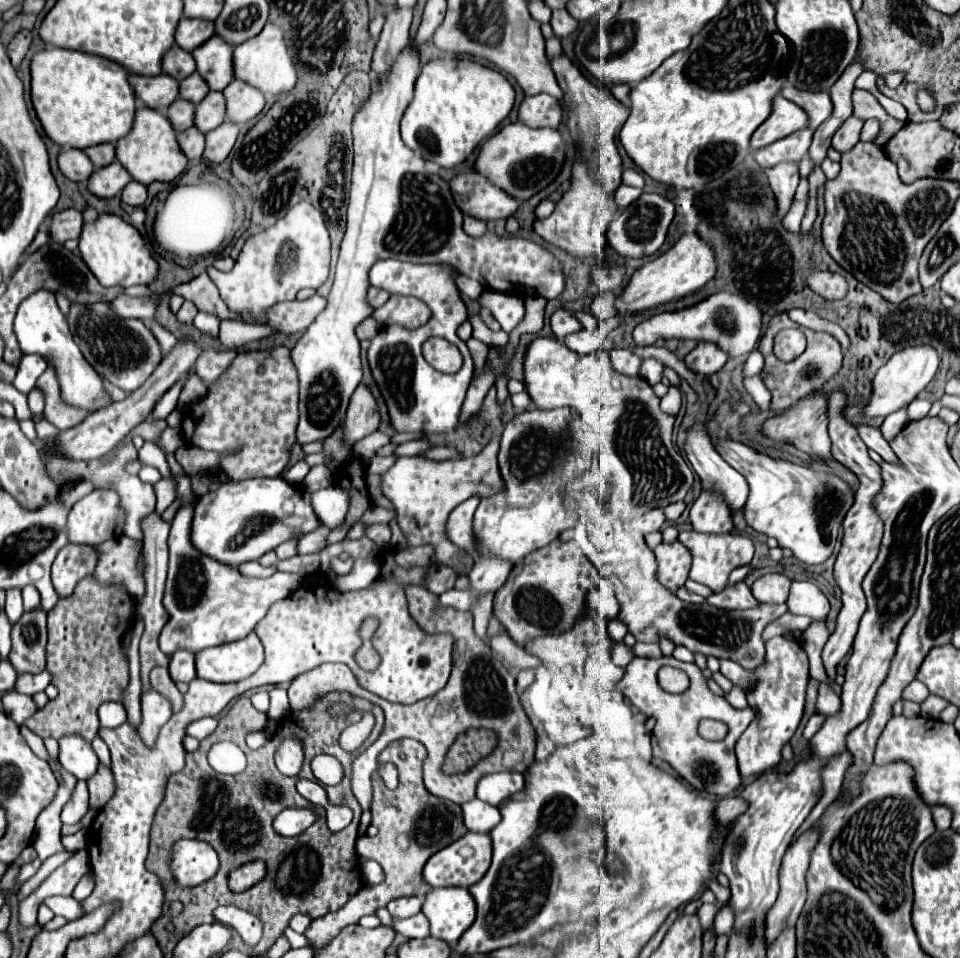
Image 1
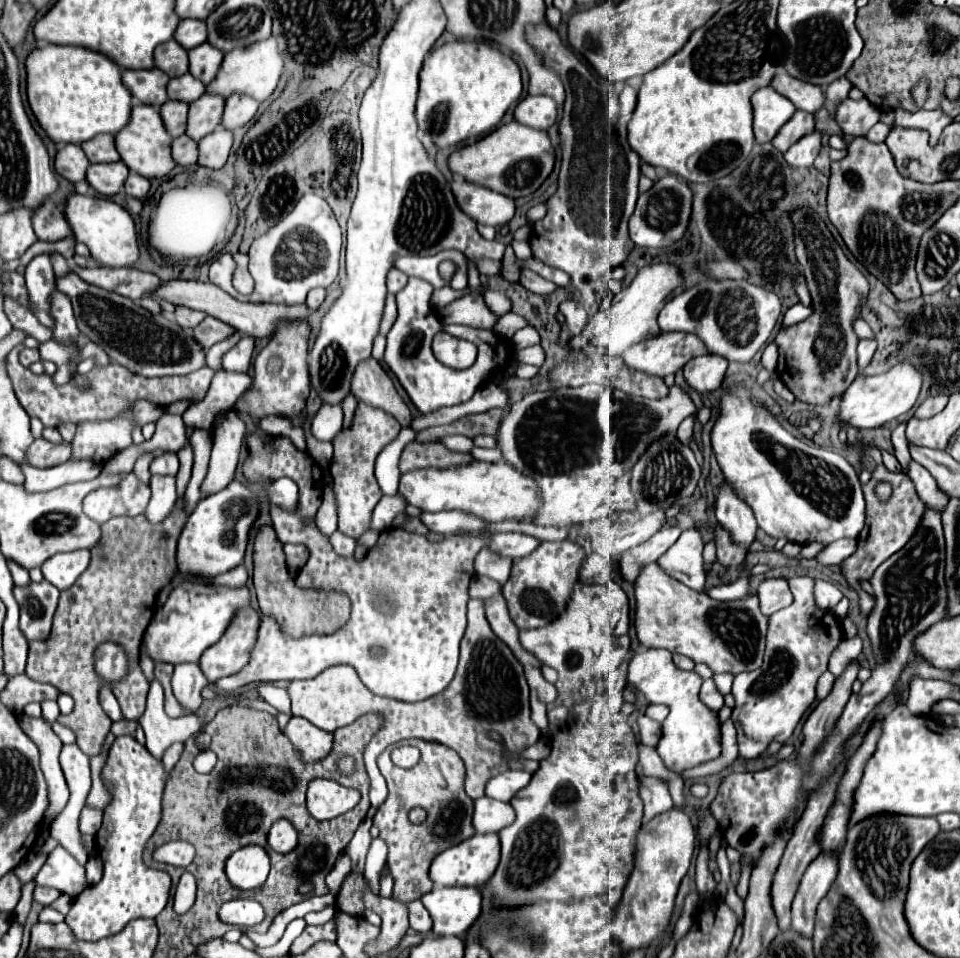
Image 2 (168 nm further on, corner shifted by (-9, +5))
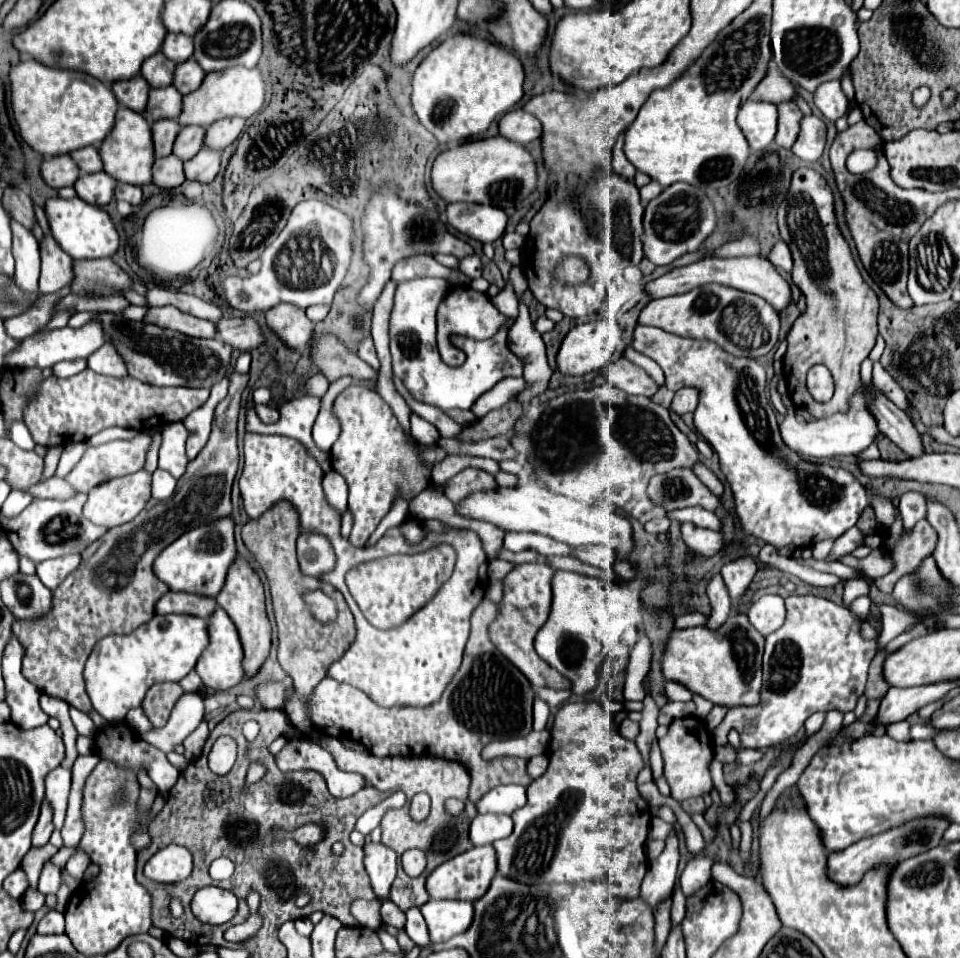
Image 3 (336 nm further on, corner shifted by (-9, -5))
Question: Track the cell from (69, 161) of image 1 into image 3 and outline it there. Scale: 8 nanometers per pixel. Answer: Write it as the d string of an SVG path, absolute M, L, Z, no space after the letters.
M57 155L57 157L49 157L41 163L41 177L53 189L71 187L75 183L75 179L79 177L79 169L75 167L75 163L69 155Z

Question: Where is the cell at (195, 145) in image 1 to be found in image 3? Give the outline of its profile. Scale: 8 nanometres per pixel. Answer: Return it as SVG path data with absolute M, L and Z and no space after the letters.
M175 155L163 157L163 159L155 159L153 163L153 183L161 189L173 189L179 187L185 181L183 175L183 161L177 159Z

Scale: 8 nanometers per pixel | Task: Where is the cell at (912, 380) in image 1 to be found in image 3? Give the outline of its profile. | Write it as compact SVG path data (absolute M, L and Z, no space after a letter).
M866 358L861 365L861 389L857 391L857 395L851 397L851 405L847 413L837 413L831 417L823 417L823 419L813 419L807 423L799 423L795 419L794 405L788 395L782 395L782 400L787 408L787 417L785 421L779 425L781 429L781 437L783 443L799 453L799 455L809 455L809 457L819 457L819 459L833 459L833 457L845 457L845 455L859 455L863 449L867 449L875 437L879 435L877 423L871 417L871 413L867 411L867 403L863 397L863 387L872 383L873 362Z

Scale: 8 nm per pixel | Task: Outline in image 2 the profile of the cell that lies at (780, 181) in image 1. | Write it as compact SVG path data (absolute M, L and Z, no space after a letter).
M811 133L807 137L803 137L803 141L797 141L787 153L785 153L785 161L791 167L811 167L815 157L819 155L819 147L821 147L821 135Z

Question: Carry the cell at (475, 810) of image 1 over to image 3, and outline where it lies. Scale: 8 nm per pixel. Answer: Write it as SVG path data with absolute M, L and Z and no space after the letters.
M477 815L471 823L471 843L473 845L489 845L497 839L511 835L513 821L509 815Z

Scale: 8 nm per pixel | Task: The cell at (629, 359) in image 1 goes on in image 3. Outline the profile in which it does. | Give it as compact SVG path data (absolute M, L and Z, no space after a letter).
M657 327L645 329L645 341L641 341L645 347L641 347L639 351L647 353L647 357L659 363L659 367L665 373L665 385L673 391L679 391L683 387L693 387L699 391L699 405L693 413L693 425L697 433L701 433L709 441L709 445L719 453L721 471L725 473L735 495L735 513L739 517L739 527L743 533L755 535L757 539L773 547L795 545L799 549L811 549L821 539L837 539L857 523L861 511L869 505L865 487L841 467L815 465L803 461L799 455L783 447L779 425L775 419L775 409L769 399L767 373L761 363L747 357L735 357L711 341L685 339L661 331Z

